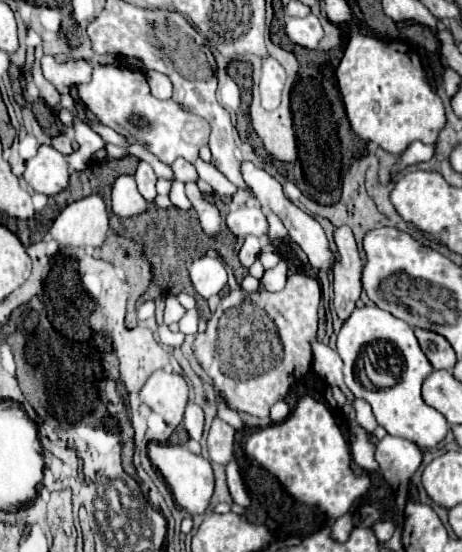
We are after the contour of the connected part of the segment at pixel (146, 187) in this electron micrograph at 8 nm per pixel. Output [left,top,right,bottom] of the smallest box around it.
[135,161,157,201]

